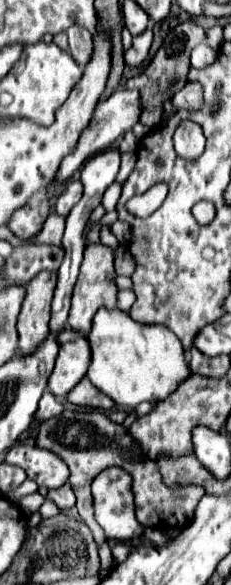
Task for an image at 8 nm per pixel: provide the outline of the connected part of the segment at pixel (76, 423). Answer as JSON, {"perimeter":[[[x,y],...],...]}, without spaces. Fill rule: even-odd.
{"perimeter":[[[65,409],[59,417],[51,417],[39,425],[37,433],[37,447],[49,449],[57,453],[71,469],[69,483],[77,495],[77,509],[81,519],[89,525],[98,546],[103,541],[103,530],[93,515],[93,497],[91,497],[91,481],[95,475],[99,475],[107,467],[121,467],[125,469],[133,483],[131,491],[135,495],[135,517],[141,525],[151,525],[155,529],[179,529],[185,527],[193,519],[193,511],[199,503],[199,499],[205,495],[205,491],[197,485],[187,485],[179,489],[169,489],[161,481],[161,473],[157,467],[157,461],[145,459],[139,453],[139,447],[123,429],[123,425],[113,425],[103,413],[83,413],[83,411],[71,411]]]}

